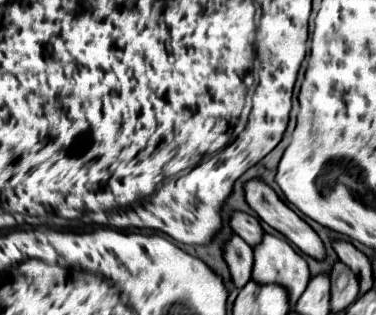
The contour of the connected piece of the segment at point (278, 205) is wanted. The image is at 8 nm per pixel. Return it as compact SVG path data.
M248 182L246 202L260 216L260 220L286 236L304 254L312 256L314 260L326 258L326 248L320 236L294 210L290 210L270 186L266 186L264 182Z

